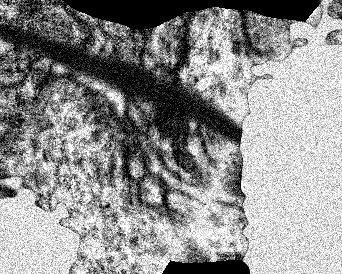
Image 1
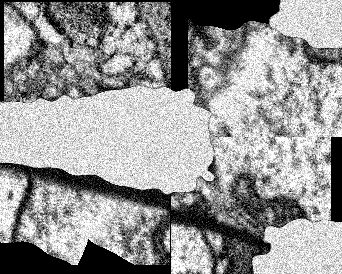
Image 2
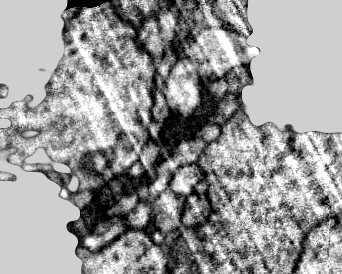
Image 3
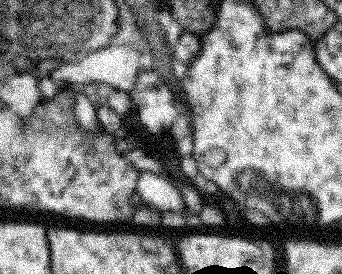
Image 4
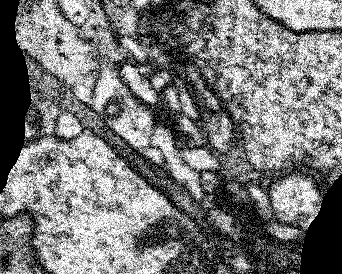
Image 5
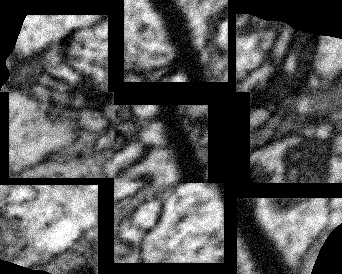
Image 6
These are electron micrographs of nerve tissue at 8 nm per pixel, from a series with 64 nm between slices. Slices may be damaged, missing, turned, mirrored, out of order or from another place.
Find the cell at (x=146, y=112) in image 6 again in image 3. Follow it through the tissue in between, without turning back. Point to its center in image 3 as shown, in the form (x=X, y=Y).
(x=196, y=211)

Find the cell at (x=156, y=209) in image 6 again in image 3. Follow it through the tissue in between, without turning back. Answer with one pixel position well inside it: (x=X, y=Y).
(x=148, y=36)

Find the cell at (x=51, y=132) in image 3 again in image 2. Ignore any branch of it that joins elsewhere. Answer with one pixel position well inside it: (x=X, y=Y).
(x=298, y=128)

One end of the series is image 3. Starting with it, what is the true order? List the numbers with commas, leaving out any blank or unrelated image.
3, 4, 1, 2, 5, 6

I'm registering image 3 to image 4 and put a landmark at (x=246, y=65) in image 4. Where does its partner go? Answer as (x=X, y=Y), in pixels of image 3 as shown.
(x=94, y=53)

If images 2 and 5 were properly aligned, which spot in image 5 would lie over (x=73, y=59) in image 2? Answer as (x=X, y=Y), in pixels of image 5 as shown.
(x=101, y=15)

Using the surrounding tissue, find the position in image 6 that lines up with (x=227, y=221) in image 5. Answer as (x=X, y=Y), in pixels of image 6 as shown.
(x=262, y=110)

